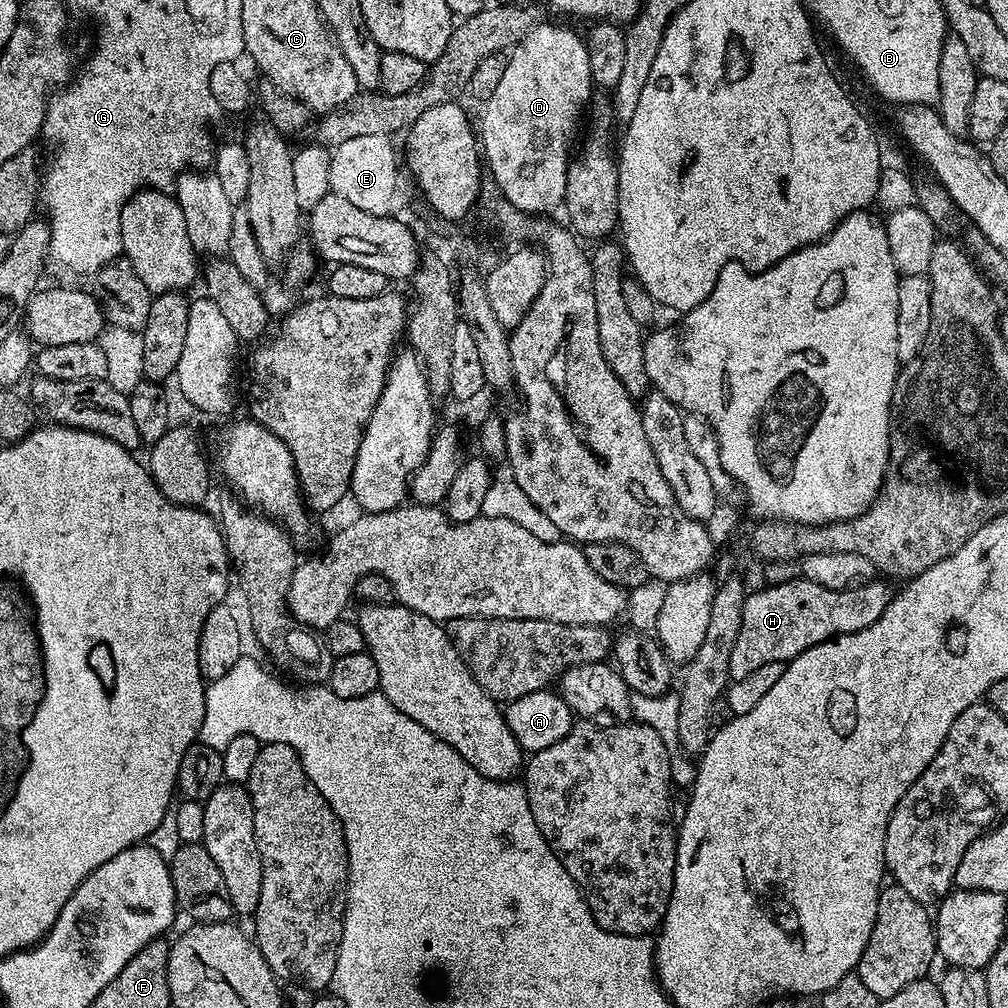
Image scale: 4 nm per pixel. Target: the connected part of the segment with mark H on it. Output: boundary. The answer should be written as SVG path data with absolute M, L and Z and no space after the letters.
M803 578L795 579L760 588L757 592L749 591L745 595L742 630L738 630L738 642L734 642L734 651L730 653L732 680L754 674L754 670L758 670L758 666L766 666L766 662L785 665L795 656L802 655L807 648L836 636L866 630L866 626L882 618L882 610L890 606L894 595L894 588L884 578L873 578L846 590L826 590L826 586L818 586Z

